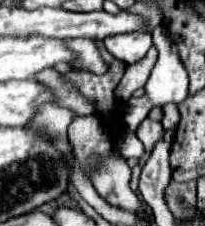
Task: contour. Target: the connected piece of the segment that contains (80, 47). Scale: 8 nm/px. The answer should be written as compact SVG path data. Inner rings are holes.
M66 39L66 45L80 53L80 61L74 63L76 67L90 69L92 73L106 73L108 71L108 63L100 55L100 49L94 41L90 41L90 39Z

